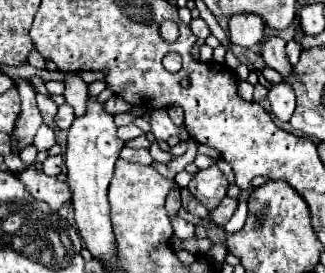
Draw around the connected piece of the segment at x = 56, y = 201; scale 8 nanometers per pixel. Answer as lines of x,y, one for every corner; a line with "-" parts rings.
30,145
21,152
20,158
24,158
24,163
28,167
18,174
18,180
26,186
26,190
28,190
36,200
46,202
46,204
56,212
56,210
60,210
66,202
70,202
70,188
66,186
66,182
60,182
60,180
54,178
54,176
46,176
42,170
36,168
34,164
36,151
36,147

